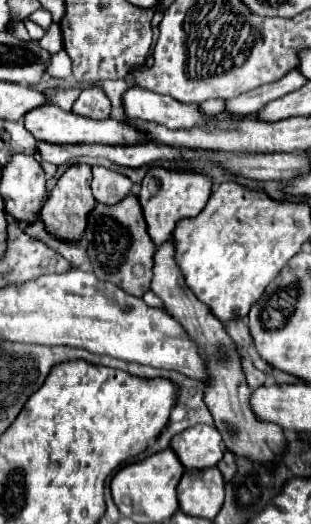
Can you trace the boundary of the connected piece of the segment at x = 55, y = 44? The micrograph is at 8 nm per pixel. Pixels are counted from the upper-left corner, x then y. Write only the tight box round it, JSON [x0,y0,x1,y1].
[38,23,62,53]

